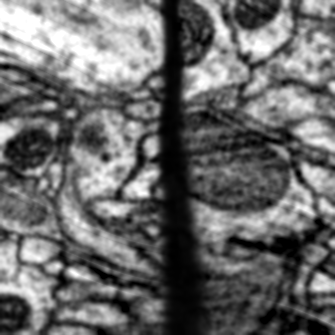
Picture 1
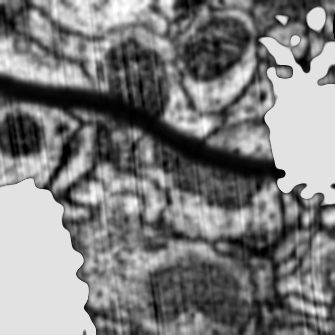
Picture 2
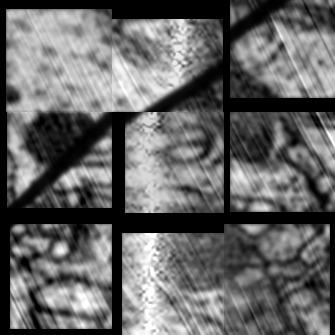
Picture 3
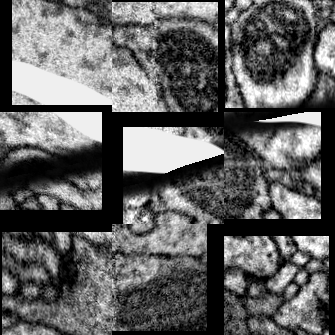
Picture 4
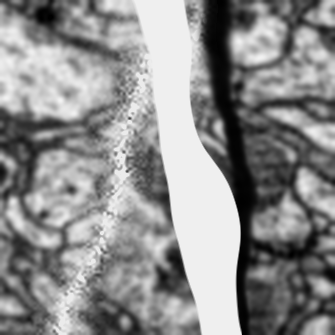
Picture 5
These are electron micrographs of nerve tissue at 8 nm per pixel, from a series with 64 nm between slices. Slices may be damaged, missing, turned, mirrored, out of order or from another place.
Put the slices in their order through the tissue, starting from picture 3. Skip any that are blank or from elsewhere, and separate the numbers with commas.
3, 4, 2, 1, 5

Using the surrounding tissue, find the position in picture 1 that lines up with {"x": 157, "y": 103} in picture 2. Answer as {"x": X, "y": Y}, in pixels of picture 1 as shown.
{"x": 200, "y": 53}

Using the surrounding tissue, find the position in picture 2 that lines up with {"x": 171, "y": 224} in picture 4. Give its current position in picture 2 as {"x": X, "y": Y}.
{"x": 181, "y": 212}

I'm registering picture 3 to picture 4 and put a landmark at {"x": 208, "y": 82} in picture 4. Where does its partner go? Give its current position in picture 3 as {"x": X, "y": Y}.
{"x": 209, "y": 45}

